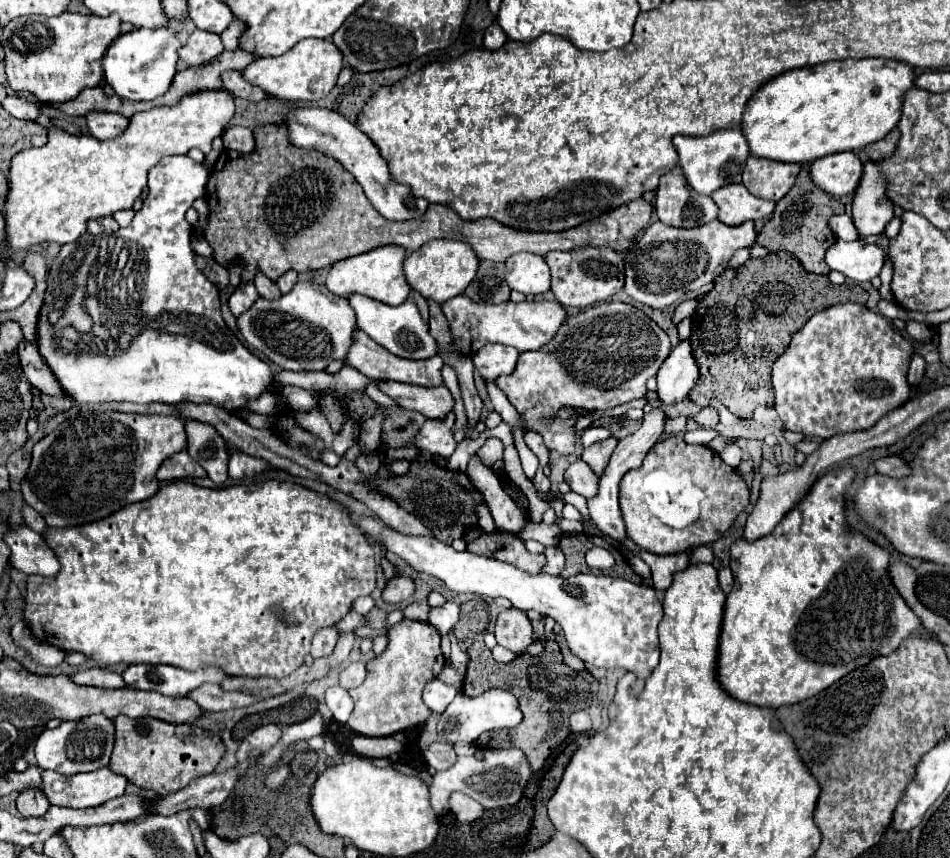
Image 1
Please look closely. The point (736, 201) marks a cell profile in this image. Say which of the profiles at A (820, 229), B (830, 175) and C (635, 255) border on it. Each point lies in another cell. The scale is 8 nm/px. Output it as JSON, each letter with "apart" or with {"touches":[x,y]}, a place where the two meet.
{"A":{"touches":[772,212]},"B":"apart","C":{"touches":[734,225]}}

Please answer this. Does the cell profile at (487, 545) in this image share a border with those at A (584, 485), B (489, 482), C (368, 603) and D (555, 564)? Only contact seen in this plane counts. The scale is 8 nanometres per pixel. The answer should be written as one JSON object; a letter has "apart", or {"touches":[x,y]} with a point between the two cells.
{"A":"apart","B":{"touches":[508,531]},"C":"apart","D":{"touches":[546,561]}}

